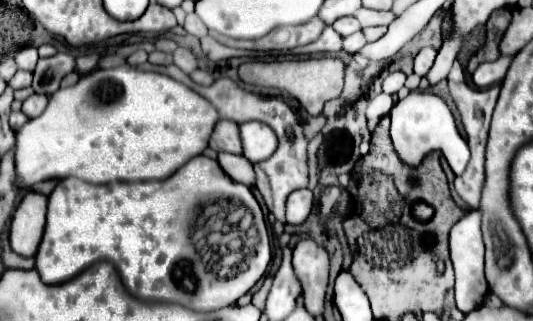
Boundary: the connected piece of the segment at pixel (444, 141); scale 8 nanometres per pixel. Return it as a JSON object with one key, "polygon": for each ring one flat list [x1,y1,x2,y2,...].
{"polygon":[[410,92,406,98,398,100,398,104,394,104,392,112,392,126,390,126,390,136,392,136,392,144,394,150,398,154,398,158,406,164,416,168,430,152,440,150,444,154,444,158,448,160,450,168,454,170,454,174,462,174,468,160,470,160,470,150,466,140,460,136,454,116,450,112,450,108,446,106,446,102,430,92]]}

